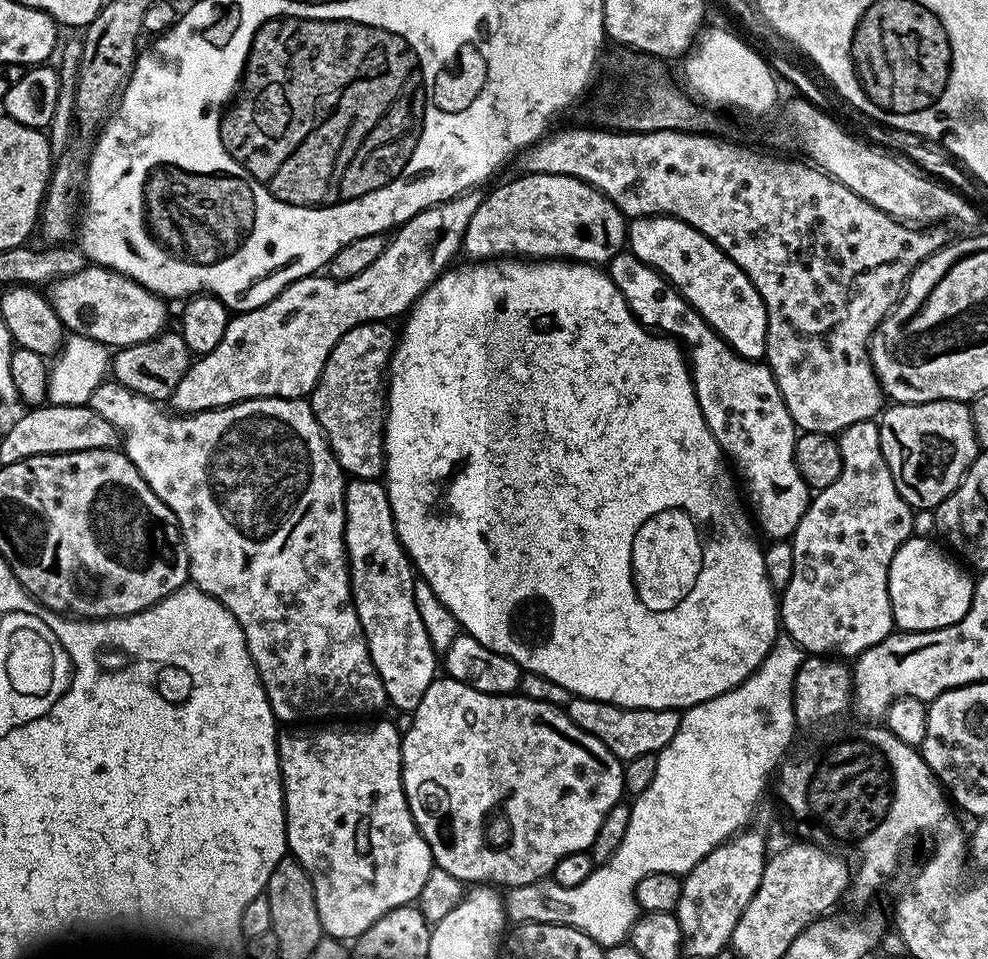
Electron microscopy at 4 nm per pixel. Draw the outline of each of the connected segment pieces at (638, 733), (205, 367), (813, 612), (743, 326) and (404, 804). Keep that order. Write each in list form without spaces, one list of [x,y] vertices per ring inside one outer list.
[[[572,696],[566,705],[566,711],[568,717],[579,728],[601,740],[621,762],[627,762],[651,752],[659,754],[674,738],[674,734],[678,734],[681,718],[681,713],[674,708],[659,706],[623,708],[617,704],[581,696]]]
[[[469,190],[414,214],[414,218],[395,229],[396,237],[393,235],[389,239],[386,250],[378,254],[375,262],[370,262],[370,267],[354,278],[333,280],[327,274],[303,276],[260,308],[233,315],[226,326],[226,334],[222,334],[222,342],[189,364],[182,382],[178,382],[170,397],[171,407],[177,413],[191,414],[205,412],[207,408],[225,408],[243,400],[257,400],[263,396],[281,396],[284,400],[307,397],[322,374],[322,366],[326,366],[330,350],[334,350],[338,338],[342,338],[346,330],[371,320],[388,322],[393,319],[391,316],[403,317],[441,272],[453,263],[452,255],[461,251],[466,226],[470,226],[470,218],[474,218],[474,210],[478,210],[484,198],[483,191]]]
[[[876,420],[854,422],[854,426],[839,433],[842,454],[842,474],[830,482],[830,486],[819,489],[811,497],[802,522],[790,538],[794,550],[794,574],[782,589],[778,600],[780,622],[783,631],[805,653],[829,658],[855,658],[870,646],[878,646],[894,631],[892,603],[890,602],[890,562],[894,554],[913,535],[914,510],[898,494],[890,466],[882,454],[880,425]]]
[[[638,216],[627,225],[626,248],[659,272],[739,356],[747,360],[765,359],[766,306],[747,274],[713,240],[677,216]]]
[[[376,720],[373,724],[348,723],[352,722],[296,722],[279,729],[276,745],[280,759],[280,780],[284,783],[284,828],[288,831],[291,855],[301,860],[312,876],[320,919],[325,925],[329,929],[345,928],[348,932],[359,934],[389,909],[400,908],[403,904],[415,901],[419,897],[422,886],[426,886],[426,878],[430,878],[434,861],[426,838],[418,830],[410,814],[410,806],[404,793],[404,774],[400,771],[401,729],[396,729],[388,720]]]

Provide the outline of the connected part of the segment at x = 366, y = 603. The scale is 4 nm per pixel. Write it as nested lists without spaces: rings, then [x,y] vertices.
[[[352,478],[344,485],[344,549],[348,552],[348,569],[352,579],[352,601],[362,622],[368,653],[386,686],[388,704],[401,708],[405,714],[415,712],[422,694],[437,679],[438,654],[430,646],[426,626],[418,618],[418,606],[414,606],[414,565],[408,559],[394,526],[394,514],[390,510],[388,489],[380,480]]]

